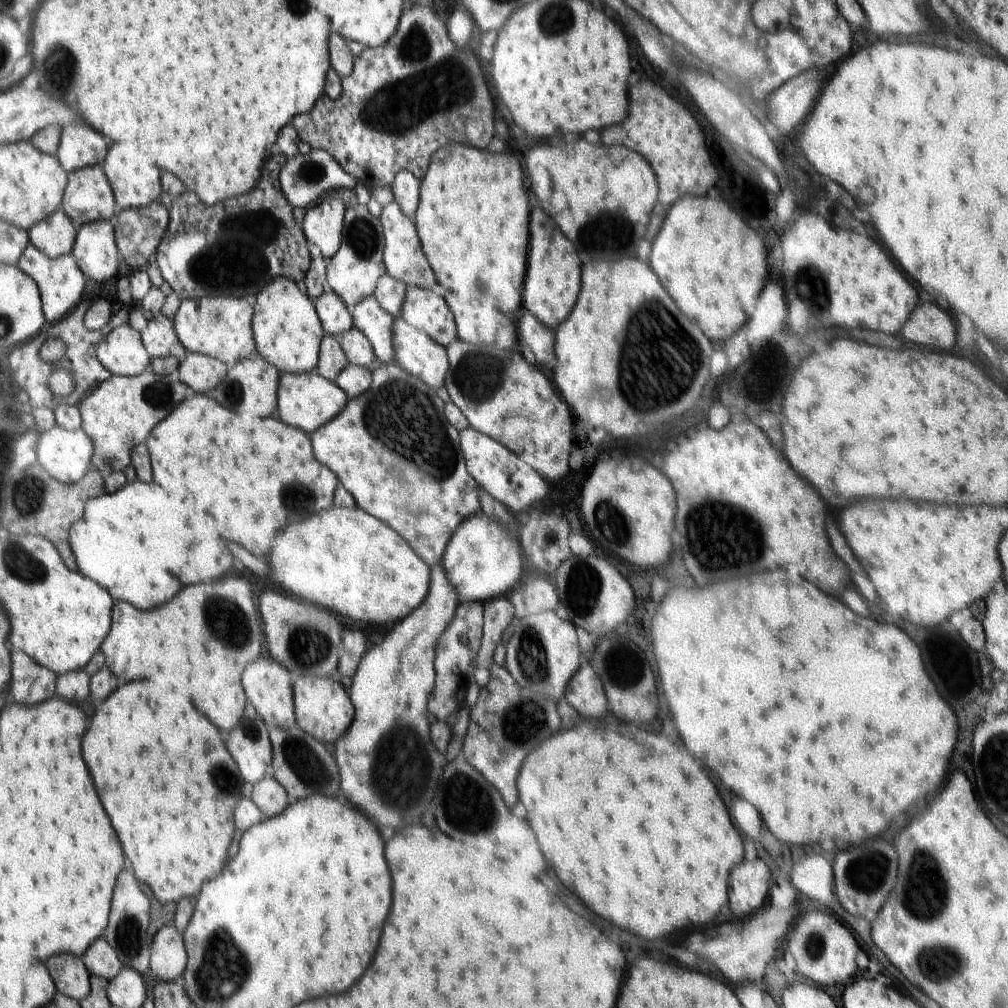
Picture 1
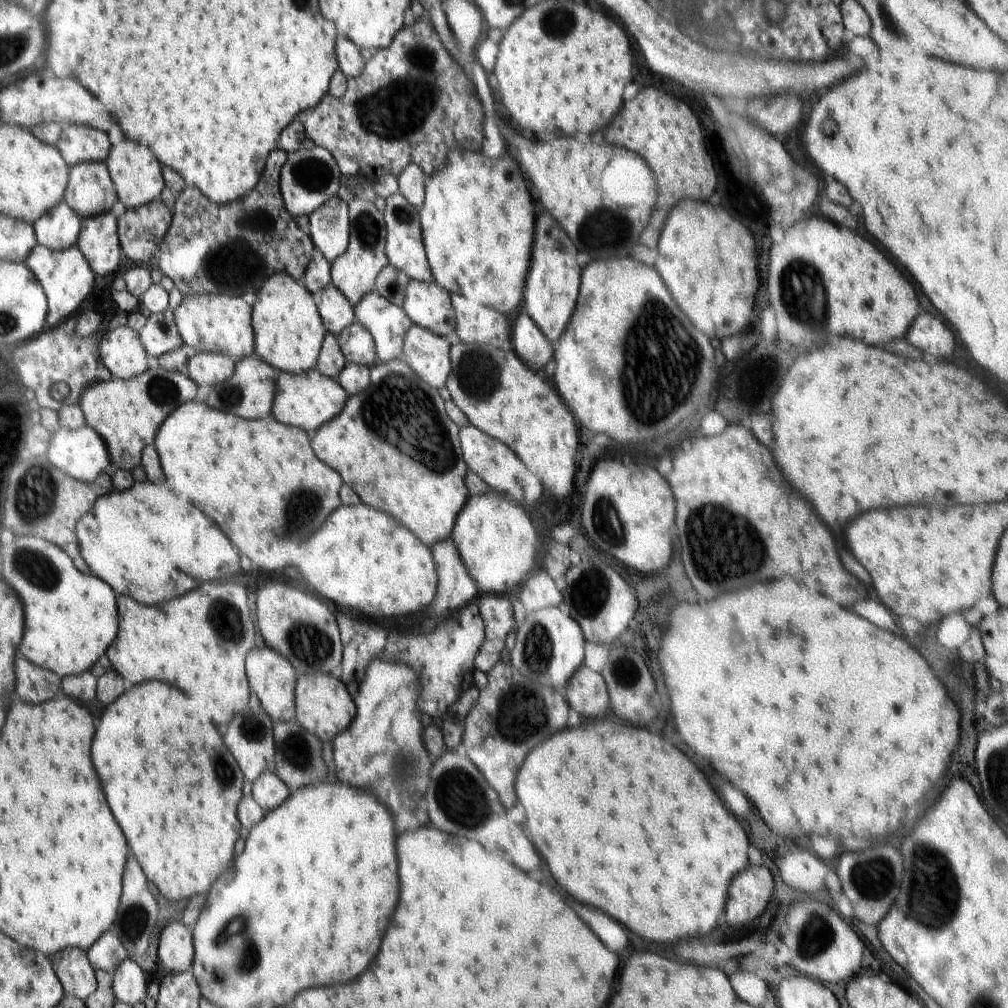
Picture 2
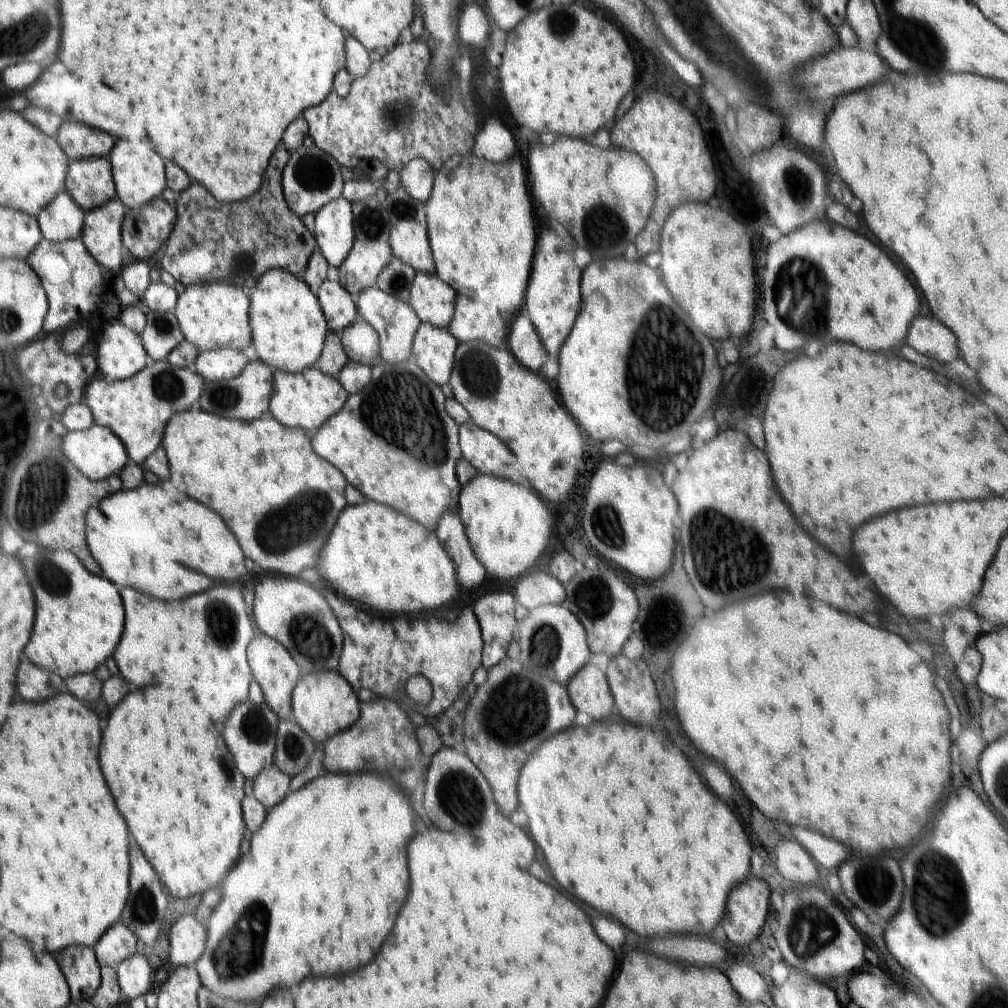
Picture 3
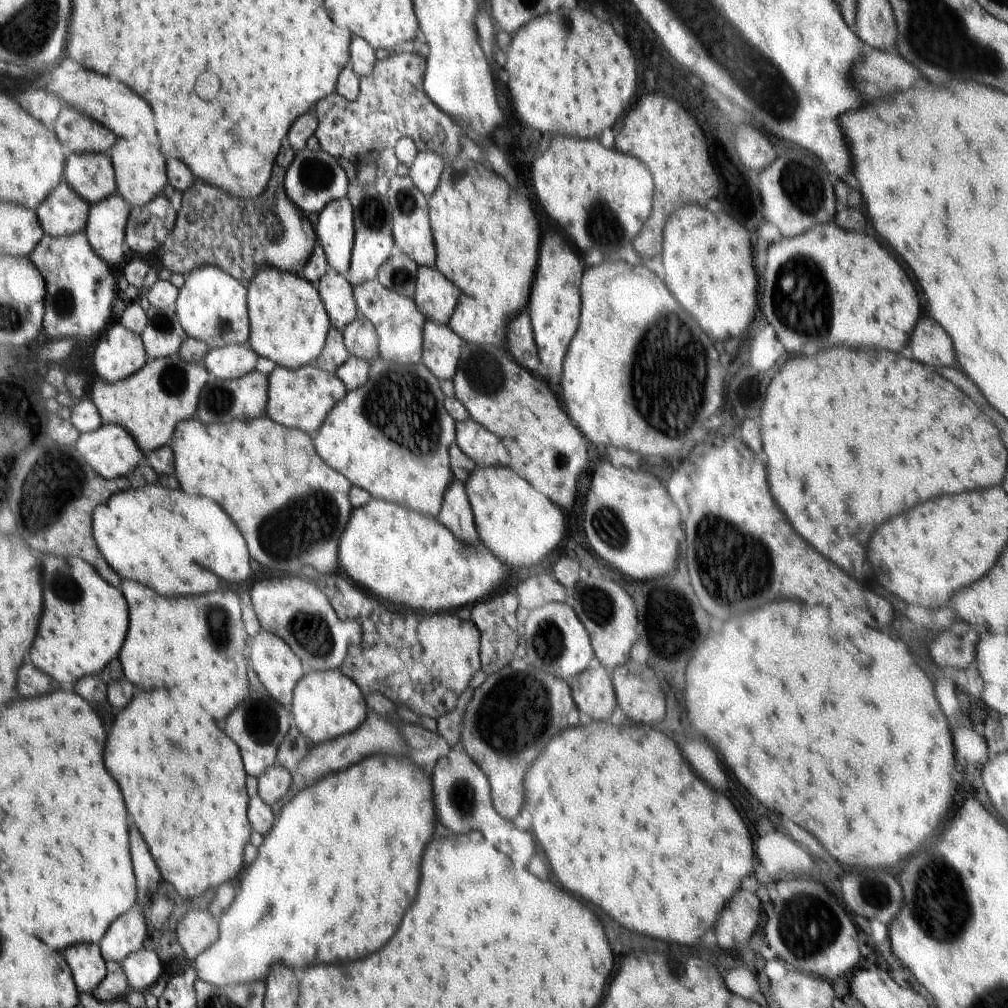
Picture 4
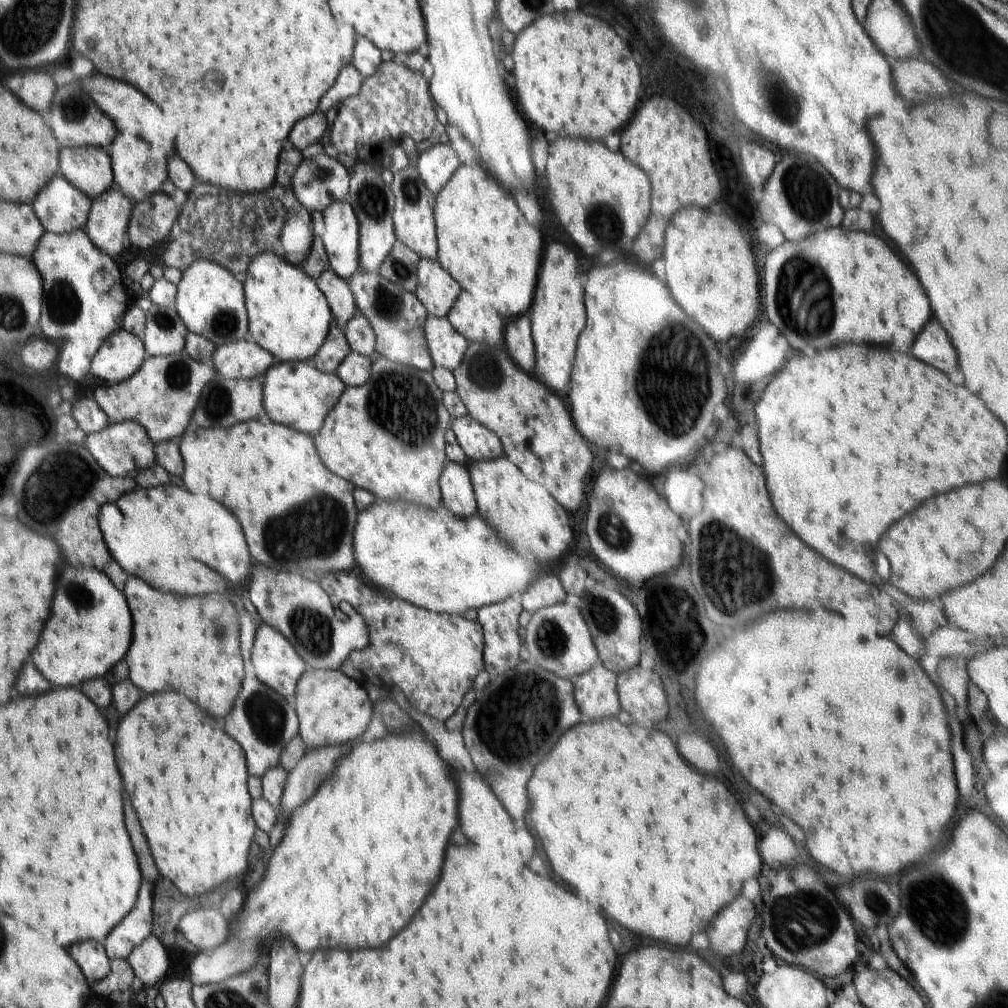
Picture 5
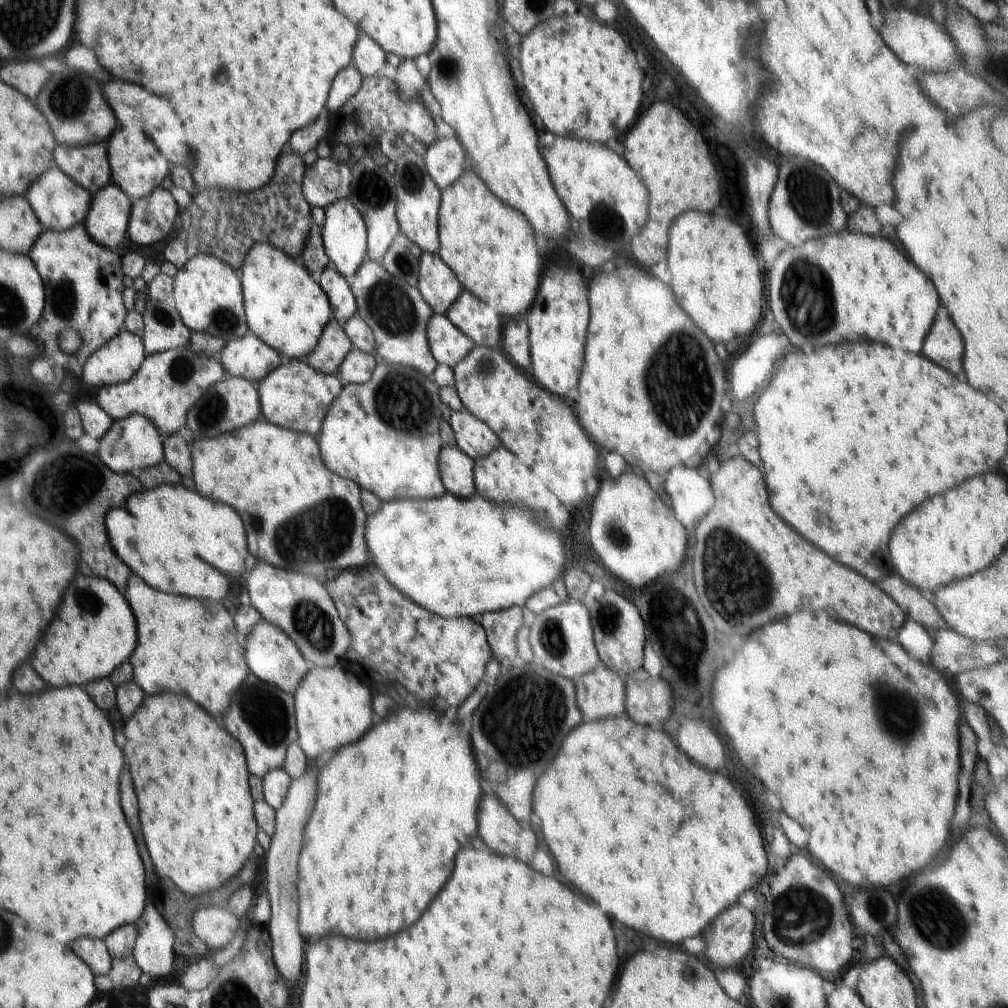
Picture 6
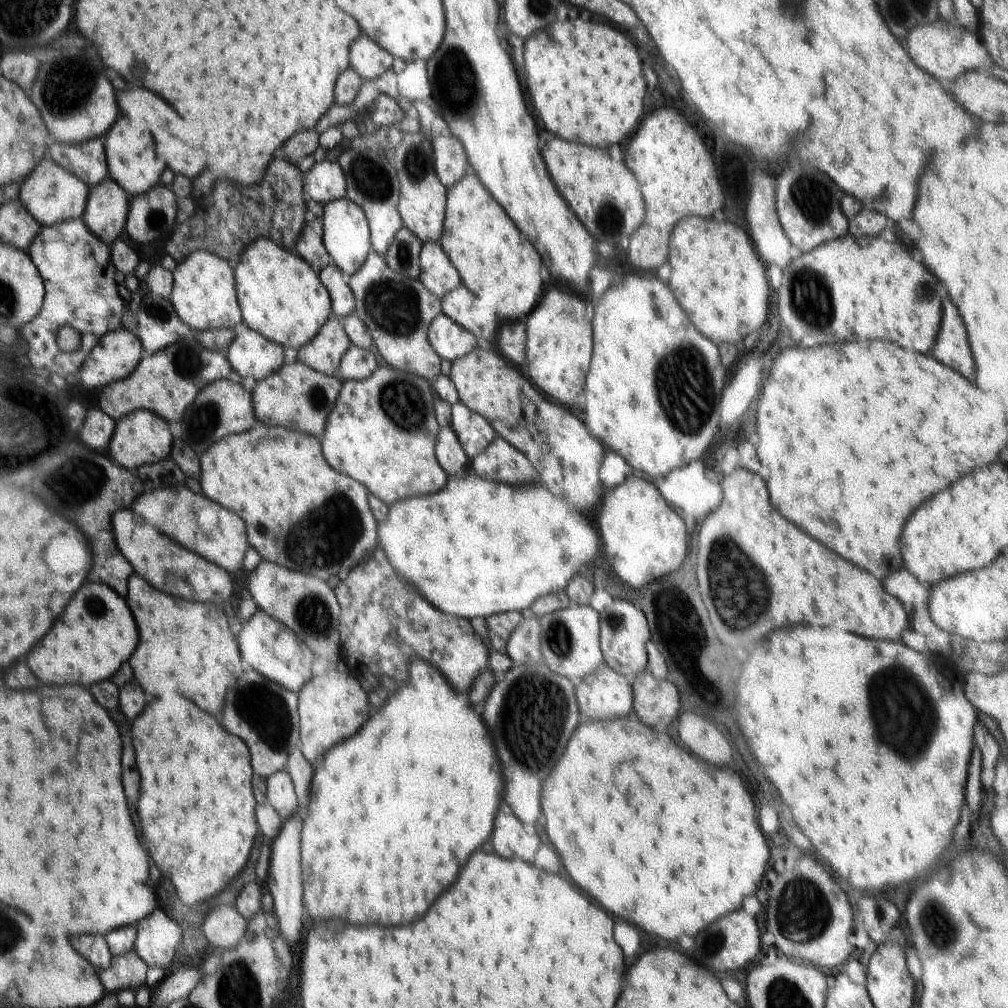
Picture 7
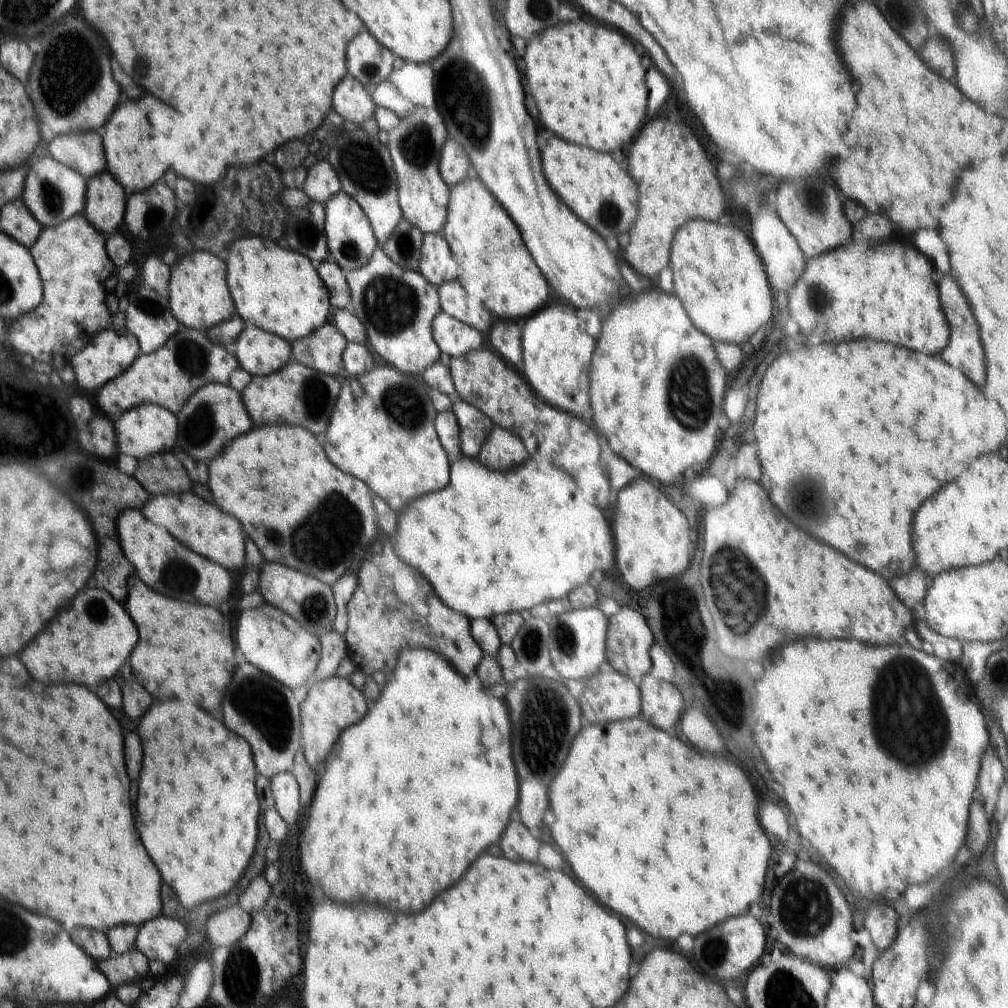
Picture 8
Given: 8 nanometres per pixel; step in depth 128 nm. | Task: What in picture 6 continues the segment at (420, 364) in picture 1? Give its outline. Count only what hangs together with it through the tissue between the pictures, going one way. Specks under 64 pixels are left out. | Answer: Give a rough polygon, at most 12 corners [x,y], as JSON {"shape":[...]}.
{"shape":[[433,313],[430,352],[453,368],[475,344],[446,315]]}

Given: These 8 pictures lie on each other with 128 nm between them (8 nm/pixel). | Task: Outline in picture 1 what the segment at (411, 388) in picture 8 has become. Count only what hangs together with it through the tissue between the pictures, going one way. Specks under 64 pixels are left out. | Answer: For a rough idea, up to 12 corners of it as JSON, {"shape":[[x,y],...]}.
{"shape":[[394,361],[310,434],[432,568],[481,513],[436,390]]}

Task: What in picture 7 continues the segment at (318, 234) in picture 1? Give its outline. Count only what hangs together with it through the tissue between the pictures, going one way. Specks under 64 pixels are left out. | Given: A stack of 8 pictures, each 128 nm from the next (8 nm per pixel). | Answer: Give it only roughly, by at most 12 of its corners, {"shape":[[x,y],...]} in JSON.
{"shape":[[348,198],[323,205],[322,242],[348,278],[372,248],[367,218]]}

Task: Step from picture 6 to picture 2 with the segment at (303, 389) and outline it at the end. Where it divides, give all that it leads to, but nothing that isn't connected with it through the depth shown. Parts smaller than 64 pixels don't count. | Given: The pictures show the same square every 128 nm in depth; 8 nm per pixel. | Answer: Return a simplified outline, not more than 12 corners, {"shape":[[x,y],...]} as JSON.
{"shape":[[317,369],[279,372],[272,416],[311,435],[347,392]]}

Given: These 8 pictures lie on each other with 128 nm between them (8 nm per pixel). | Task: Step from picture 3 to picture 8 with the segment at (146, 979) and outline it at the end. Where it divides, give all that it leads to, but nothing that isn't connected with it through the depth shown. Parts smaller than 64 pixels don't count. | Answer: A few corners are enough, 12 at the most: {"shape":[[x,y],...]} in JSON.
{"shape":[[164,915],[137,930],[136,948],[166,966],[186,927]]}

